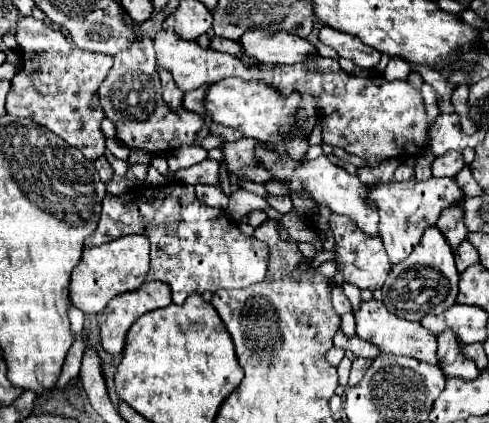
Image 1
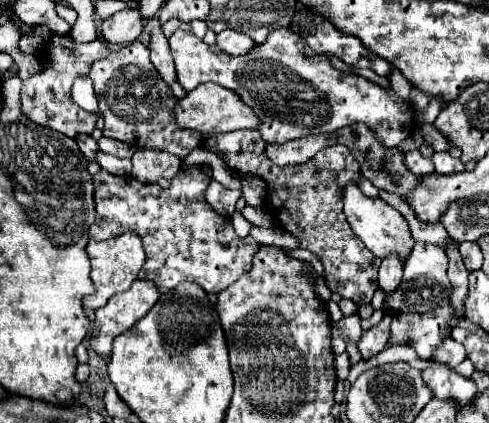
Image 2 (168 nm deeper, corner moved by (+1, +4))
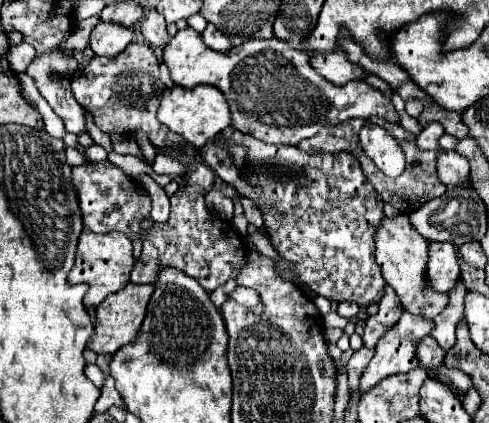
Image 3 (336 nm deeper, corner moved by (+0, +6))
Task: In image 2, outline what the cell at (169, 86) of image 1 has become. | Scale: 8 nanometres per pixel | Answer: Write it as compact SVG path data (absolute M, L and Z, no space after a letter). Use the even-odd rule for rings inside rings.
M155 25L151 31L151 41L149 41L149 51L151 51L151 63L159 71L159 75L165 79L165 83L173 83L175 77L175 65L173 65L173 55L169 49L169 41L163 35L161 25Z

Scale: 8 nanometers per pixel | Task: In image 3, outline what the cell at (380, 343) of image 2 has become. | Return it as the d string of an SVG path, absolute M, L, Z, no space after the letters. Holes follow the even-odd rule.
M362 345L362 349L358 349L358 351L352 355L352 359L348 361L350 389L352 389L352 393L354 393L354 395L356 395L356 391L358 391L360 377L362 377L362 373L364 373L366 365L370 363L370 357L374 357L374 349L370 349L370 347L364 347L364 345Z

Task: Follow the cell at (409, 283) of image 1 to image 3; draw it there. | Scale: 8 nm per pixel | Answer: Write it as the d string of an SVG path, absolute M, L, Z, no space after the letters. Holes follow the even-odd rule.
M428 243L426 285L434 291L446 293L460 279L460 267L456 261L456 247L450 243Z

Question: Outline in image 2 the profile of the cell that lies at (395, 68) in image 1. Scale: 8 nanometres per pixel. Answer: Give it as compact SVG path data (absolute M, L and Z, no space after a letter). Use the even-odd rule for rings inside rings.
M393 69L393 75L389 75L389 81L391 81L393 91L395 91L403 101L409 101L409 93L411 93L409 81L407 81L399 71L395 71L395 69Z

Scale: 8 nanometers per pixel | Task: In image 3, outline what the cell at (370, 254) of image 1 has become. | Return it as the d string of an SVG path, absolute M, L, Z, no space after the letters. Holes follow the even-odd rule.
M234 127L218 135L230 137L236 145L246 145L254 173L242 177L242 173L234 169L234 161L230 161L226 149L218 149L218 137L200 149L202 161L242 197L252 199L260 207L272 245L284 259L296 265L298 279L330 301L354 301L360 307L378 303L384 295L386 281L374 261L372 235L384 213L382 199L358 167L358 161L354 161L350 153L308 155L290 145L268 145L246 133L238 133ZM270 165L274 165L278 173L286 173L286 169L306 169L310 185L302 189L302 185L294 185L294 181L274 181L274 177L266 177Z

